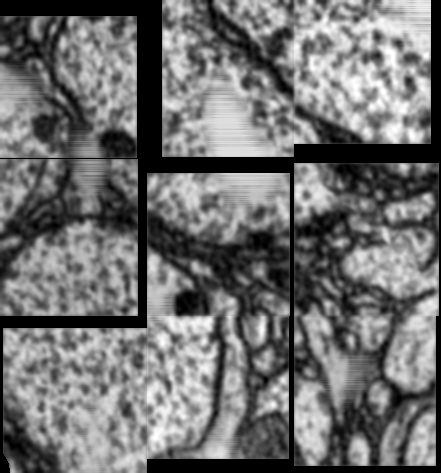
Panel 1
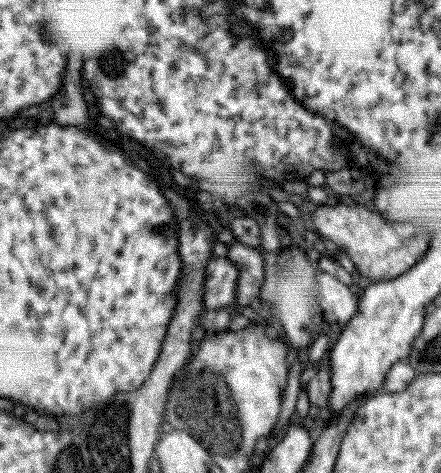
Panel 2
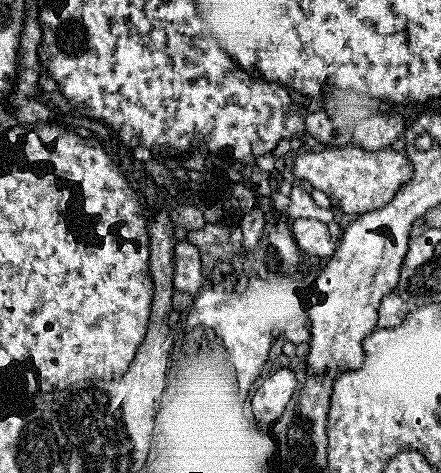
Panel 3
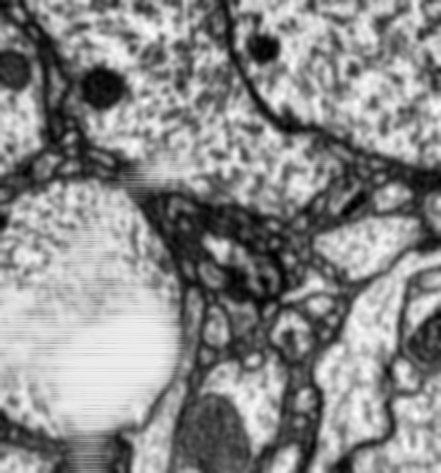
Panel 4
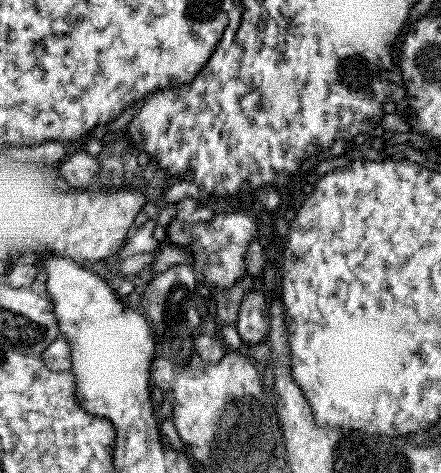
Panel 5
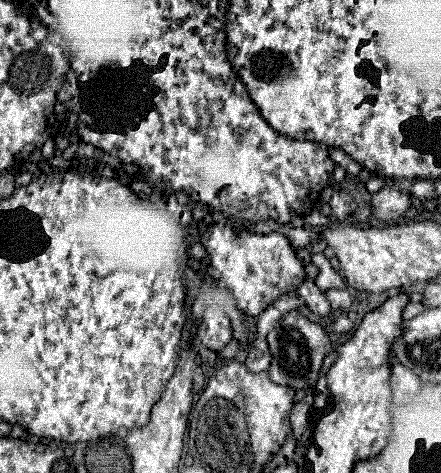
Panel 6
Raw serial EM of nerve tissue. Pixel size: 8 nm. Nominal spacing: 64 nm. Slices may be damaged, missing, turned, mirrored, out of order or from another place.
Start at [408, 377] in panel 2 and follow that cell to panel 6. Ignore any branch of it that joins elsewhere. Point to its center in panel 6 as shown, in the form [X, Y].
[405, 385]

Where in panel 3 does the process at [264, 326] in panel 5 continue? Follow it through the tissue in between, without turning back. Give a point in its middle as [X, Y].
[188, 279]

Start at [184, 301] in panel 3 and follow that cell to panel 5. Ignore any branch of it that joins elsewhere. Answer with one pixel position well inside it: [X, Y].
[259, 353]

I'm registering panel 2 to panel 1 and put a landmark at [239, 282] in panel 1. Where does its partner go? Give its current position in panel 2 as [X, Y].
[219, 209]

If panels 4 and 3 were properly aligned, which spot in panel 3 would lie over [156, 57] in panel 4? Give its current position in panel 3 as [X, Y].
[112, 7]

